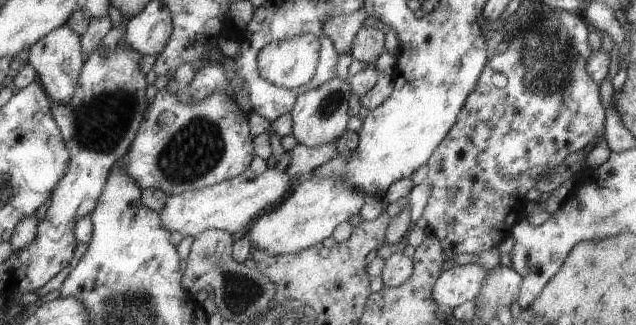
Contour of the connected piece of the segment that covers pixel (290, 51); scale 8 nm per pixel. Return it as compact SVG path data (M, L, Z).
M303 34L270 42L257 54L259 76L279 88L294 89L307 84L313 76L319 60L320 40L315 34Z

